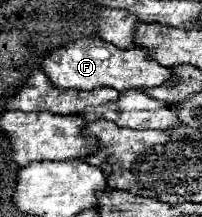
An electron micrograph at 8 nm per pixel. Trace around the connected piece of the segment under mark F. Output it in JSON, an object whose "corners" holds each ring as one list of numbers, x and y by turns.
{"corners":[[79,38,61,46,45,56,41,62,41,70,47,74,49,82,59,90,95,90,101,86,115,88,119,92,129,88,153,88,161,86,167,78,171,78,171,70,163,68,153,58,147,58,143,48,119,50,117,46,103,42,101,38]]}

